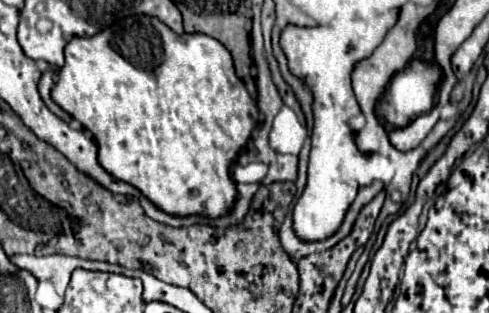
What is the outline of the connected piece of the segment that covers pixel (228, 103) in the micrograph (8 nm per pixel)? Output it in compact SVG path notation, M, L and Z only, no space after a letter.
M130 16L130 18L122 20L120 24L114 24L112 28L102 30L100 34L96 34L92 38L72 38L68 42L64 54L66 54L66 64L58 72L58 82L52 88L52 98L72 118L76 118L86 130L92 132L92 138L96 140L96 146L98 146L98 162L108 174L112 174L116 180L128 182L134 188L138 188L156 208L160 208L162 212L166 212L170 216L194 216L194 214L198 214L198 216L208 216L208 218L222 218L222 216L230 214L230 210L238 198L236 182L232 180L230 168L236 162L240 150L248 144L252 130L256 128L258 106L250 98L244 82L236 76L230 52L218 40L214 40L206 34L182 34L182 36L178 36L172 30L168 30L168 26L164 26L158 18Z

